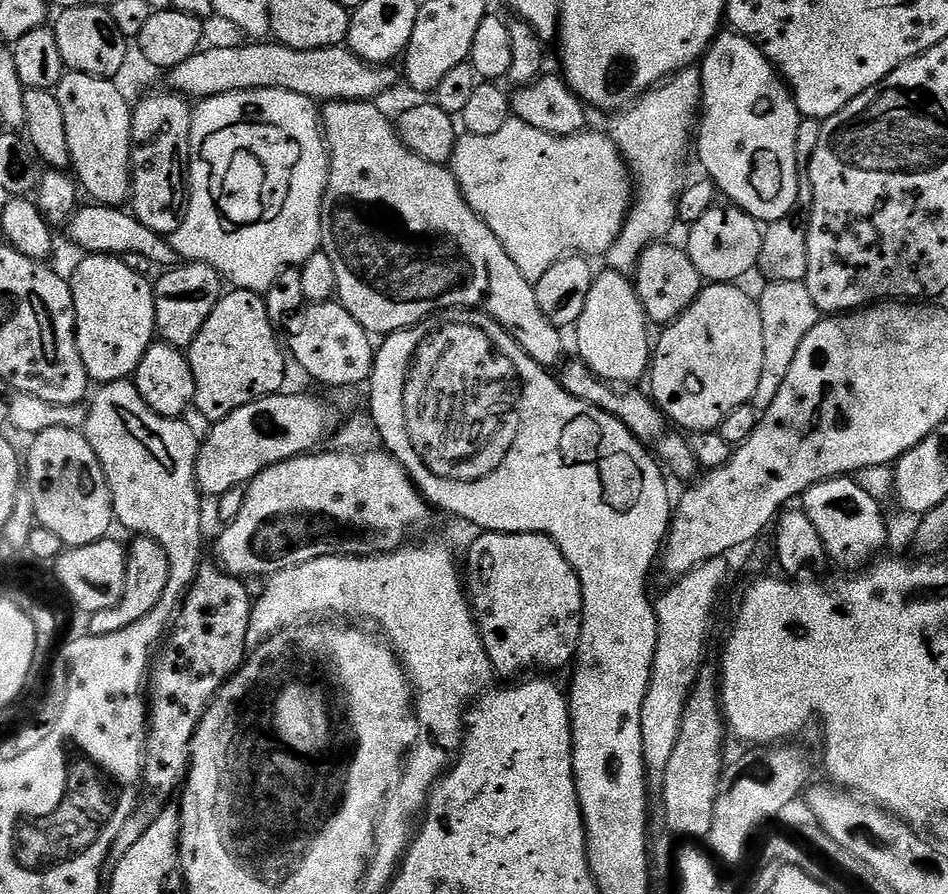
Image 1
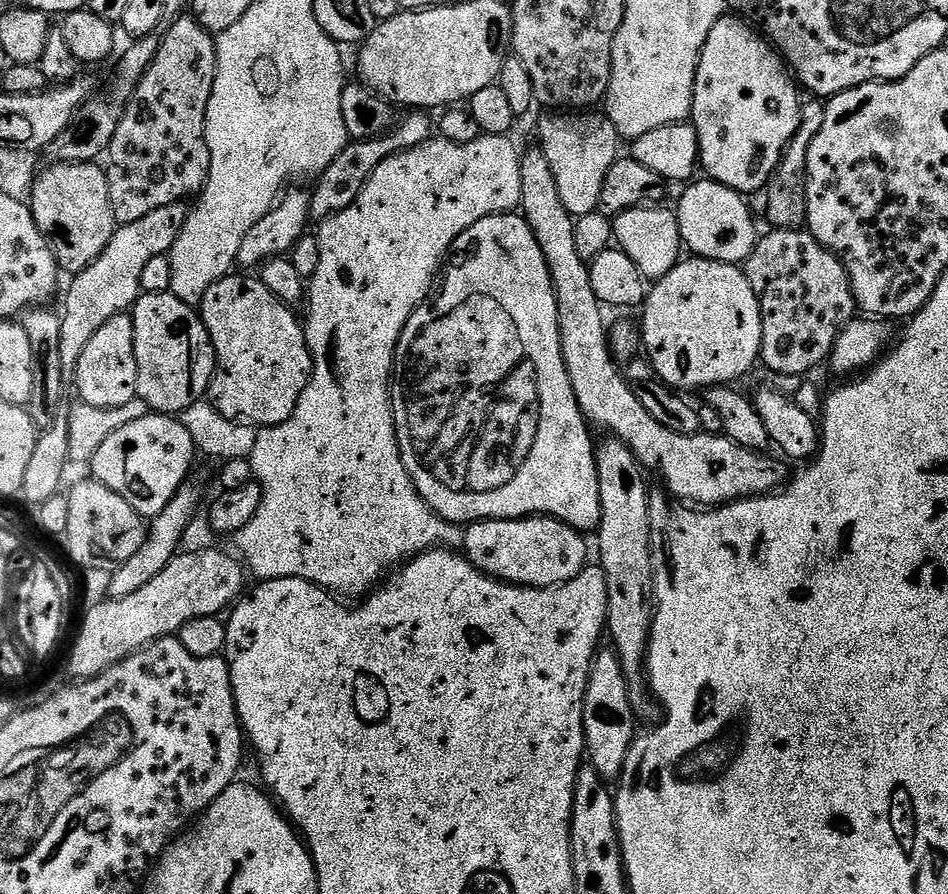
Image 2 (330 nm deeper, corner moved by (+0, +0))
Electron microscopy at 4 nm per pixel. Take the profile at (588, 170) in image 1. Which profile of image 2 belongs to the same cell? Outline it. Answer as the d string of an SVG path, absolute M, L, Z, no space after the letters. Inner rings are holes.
M481 134L474 142L466 142L465 144L455 144L443 138L433 138L414 146L405 152L394 154L390 158L386 158L386 162L382 162L382 166L378 166L378 170L374 170L374 174L368 177L368 185L364 187L358 194L358 198L346 210L335 212L331 218L323 221L319 225L320 232L318 231L318 239L320 242L320 257L318 258L318 270L314 270L314 274L310 277L306 284L306 305L308 304L308 321L303 321L302 327L304 329L304 337L308 339L308 349L312 351L312 376L308 379L306 390L302 390L302 398L298 402L298 406L294 406L294 414L290 414L290 418L286 418L286 422L275 424L269 428L261 428L256 433L256 441L254 442L254 450L251 454L252 461L252 475L255 483L260 485L261 497L258 510L254 514L254 518L247 524L243 530L237 532L234 537L234 543L240 547L239 555L242 557L243 563L246 565L247 571L252 572L257 577L257 581L263 582L266 580L286 580L295 578L297 580L309 580L311 584L317 584L319 588L323 588L332 594L339 594L344 596L360 596L363 597L369 590L375 589L377 585L385 579L386 573L389 570L395 569L397 566L403 565L405 562L412 559L414 556L419 556L420 553L429 551L441 546L460 546L464 542L464 528L459 524L452 524L449 520L444 520L439 514L431 508L428 503L422 499L418 494L418 490L414 486L414 482L410 478L410 474L406 470L406 466L400 457L400 447L398 446L398 438L396 437L396 423L392 417L392 393L390 385L392 382L392 369L396 359L396 347L400 341L402 330L406 326L406 322L410 322L410 318L414 314L414 310L419 304L424 303L428 299L433 287L434 281L437 279L438 273L441 271L442 265L452 248L454 241L461 236L466 230L470 230L470 226L474 226L474 222L478 222L487 216L498 216L501 214L512 214L520 208L520 199L522 198L522 174L520 173L520 158L521 153L516 152L516 144L512 141L511 135L506 136L486 136Z

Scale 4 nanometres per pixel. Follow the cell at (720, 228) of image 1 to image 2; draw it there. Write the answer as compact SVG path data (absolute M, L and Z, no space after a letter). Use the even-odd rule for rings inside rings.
M711 178L697 179L689 183L680 196L680 205L674 211L680 220L680 239L683 247L688 248L693 257L713 260L723 264L743 265L754 250L758 239L752 212L743 195L727 188Z

